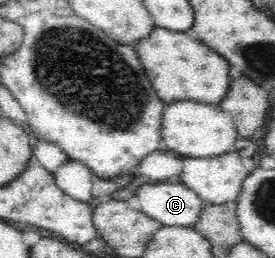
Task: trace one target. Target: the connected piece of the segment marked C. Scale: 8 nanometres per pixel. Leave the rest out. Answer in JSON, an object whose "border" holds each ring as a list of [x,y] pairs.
{"border":[[[152,182],[151,185],[141,185],[134,195],[139,201],[139,211],[149,216],[149,218],[159,222],[163,226],[189,227],[199,221],[202,201],[197,194],[181,182]]]}

